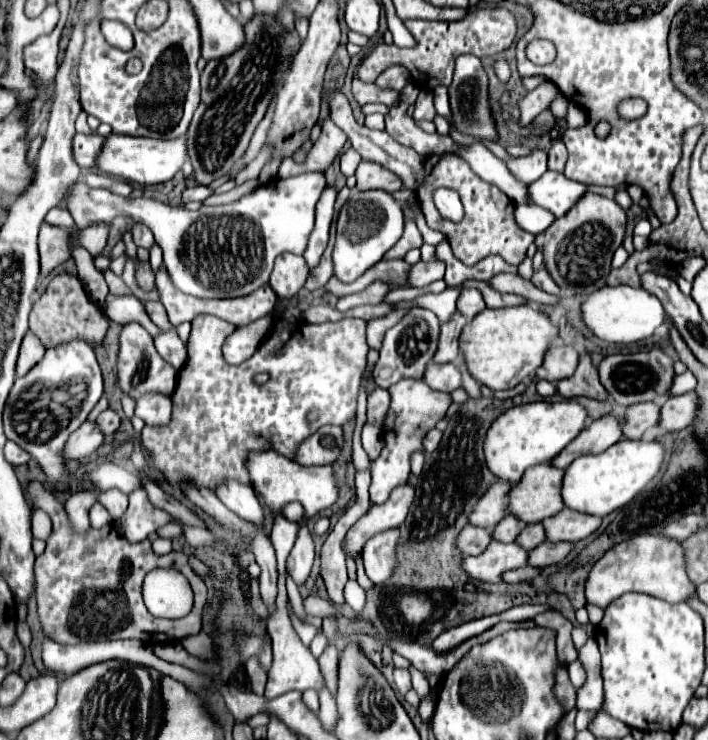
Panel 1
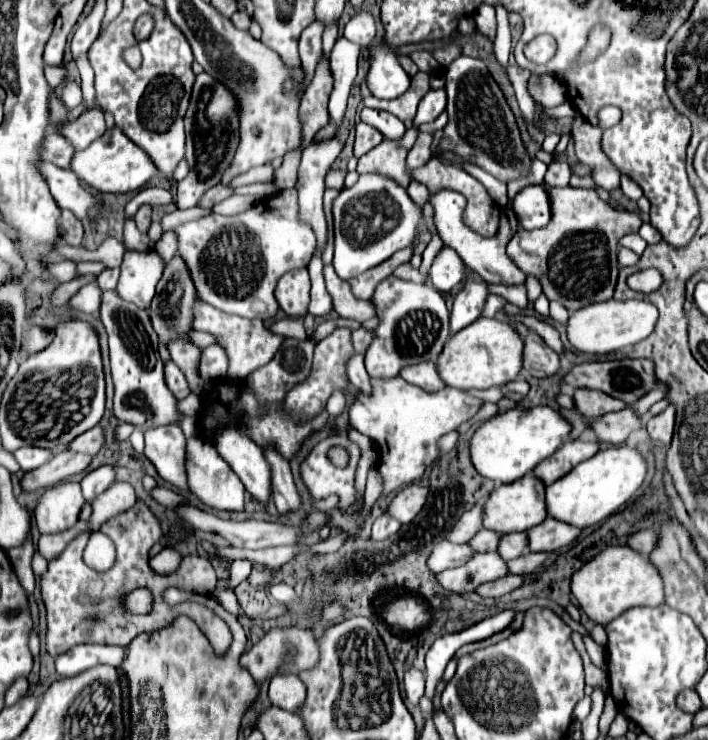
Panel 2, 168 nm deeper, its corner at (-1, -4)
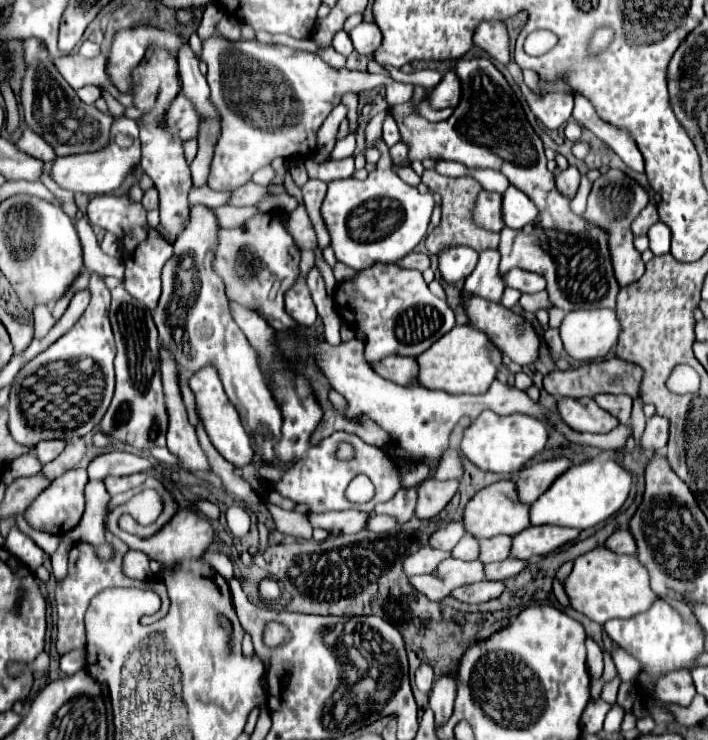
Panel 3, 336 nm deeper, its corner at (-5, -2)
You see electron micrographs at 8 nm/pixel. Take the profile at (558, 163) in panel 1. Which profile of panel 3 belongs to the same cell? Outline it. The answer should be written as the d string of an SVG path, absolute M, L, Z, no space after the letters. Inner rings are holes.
M570 165L564 171L556 171L554 177L556 177L556 187L560 189L560 193L564 193L568 197L576 195L578 183L580 183L580 173L578 173L578 169L574 165Z

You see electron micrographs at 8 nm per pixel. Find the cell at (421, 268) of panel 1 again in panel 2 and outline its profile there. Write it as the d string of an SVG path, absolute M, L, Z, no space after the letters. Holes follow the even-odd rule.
M442 247L430 267L430 283L438 291L448 293L454 285L458 285L464 279L464 271L466 271L466 265L460 259L460 255L456 255L452 247Z

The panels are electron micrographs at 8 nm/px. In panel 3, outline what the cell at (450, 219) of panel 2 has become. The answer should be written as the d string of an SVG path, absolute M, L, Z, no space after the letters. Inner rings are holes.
M510 269L508 273L504 273L504 283L506 287L514 287L522 293L538 293L538 291L544 291L546 287L546 281L542 275L522 271L522 269Z

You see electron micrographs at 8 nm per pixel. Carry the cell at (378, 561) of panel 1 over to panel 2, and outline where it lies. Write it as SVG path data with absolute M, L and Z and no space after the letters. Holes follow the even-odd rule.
M382 513L372 525L372 539L386 539L400 529L400 521L394 519L390 513Z

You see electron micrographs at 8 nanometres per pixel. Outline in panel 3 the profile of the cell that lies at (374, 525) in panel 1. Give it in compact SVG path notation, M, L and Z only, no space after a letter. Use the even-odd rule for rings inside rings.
M426 479L424 483L418 485L418 501L416 501L416 511L414 517L418 519L430 519L440 513L448 505L448 501L454 497L458 489L458 481L436 481L436 479Z

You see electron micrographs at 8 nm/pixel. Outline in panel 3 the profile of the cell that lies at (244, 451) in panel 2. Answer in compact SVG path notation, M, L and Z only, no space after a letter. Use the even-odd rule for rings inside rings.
M208 365L208 367L202 367L192 379L190 379L190 387L196 395L196 407L198 407L198 415L204 423L204 429L212 441L212 445L218 449L218 453L230 461L234 467L240 467L240 465L248 465L252 463L252 457L254 457L254 449L252 449L252 441L248 437L248 433L244 431L242 423L240 423L240 417L236 413L236 407L228 401L224 389L222 389L222 383L220 383L220 377L218 377L218 371L214 365Z

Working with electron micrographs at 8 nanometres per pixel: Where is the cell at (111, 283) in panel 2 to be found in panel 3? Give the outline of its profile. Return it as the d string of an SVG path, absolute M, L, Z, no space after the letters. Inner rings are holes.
M82 217L80 221L76 221L76 229L78 229L78 237L82 245L82 257L84 257L84 267L92 273L100 273L100 275L112 275L118 281L124 279L124 263L116 257L108 257L106 253L102 253L100 245L88 219Z

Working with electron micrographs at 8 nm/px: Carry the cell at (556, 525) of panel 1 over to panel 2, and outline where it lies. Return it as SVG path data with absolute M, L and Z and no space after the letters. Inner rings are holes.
M548 517L544 519L544 523L528 531L528 549L532 553L550 553L570 545L578 535L580 535L580 529Z

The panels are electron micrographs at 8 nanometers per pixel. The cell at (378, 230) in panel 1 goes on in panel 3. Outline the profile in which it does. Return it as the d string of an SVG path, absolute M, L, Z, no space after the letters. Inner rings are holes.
M384 140L377 141L374 148L381 153L376 169L370 171L364 181L358 181L354 177L348 177L342 181L330 181L328 195L322 203L322 217L330 231L332 249L336 253L336 259L346 263L348 267L354 267L360 271L366 267L372 267L374 263L394 263L394 261L402 259L404 255L408 255L424 239L430 217L432 217L432 209L434 209L432 193L420 195L416 187L410 187L396 175L394 163L390 159L389 148Z

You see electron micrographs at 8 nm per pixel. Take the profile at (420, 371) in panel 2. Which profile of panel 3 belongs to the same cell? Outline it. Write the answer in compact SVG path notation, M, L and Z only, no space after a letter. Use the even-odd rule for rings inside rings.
M386 357L380 363L372 365L382 377L398 383L398 385L416 385L420 367L412 357Z

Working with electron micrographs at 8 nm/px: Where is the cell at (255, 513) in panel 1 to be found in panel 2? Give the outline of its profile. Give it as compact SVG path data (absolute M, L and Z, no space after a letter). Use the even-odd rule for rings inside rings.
M202 437L186 439L186 477L190 491L214 509L242 511L244 509L244 485L230 465L216 453L214 443Z

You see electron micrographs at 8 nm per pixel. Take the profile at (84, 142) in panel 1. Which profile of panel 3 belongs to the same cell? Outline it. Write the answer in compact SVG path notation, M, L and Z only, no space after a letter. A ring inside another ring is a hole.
M26 129L16 145L20 151L24 151L36 159L42 159L42 161L54 161L56 159L52 145L48 145L38 133L32 133L32 129Z

